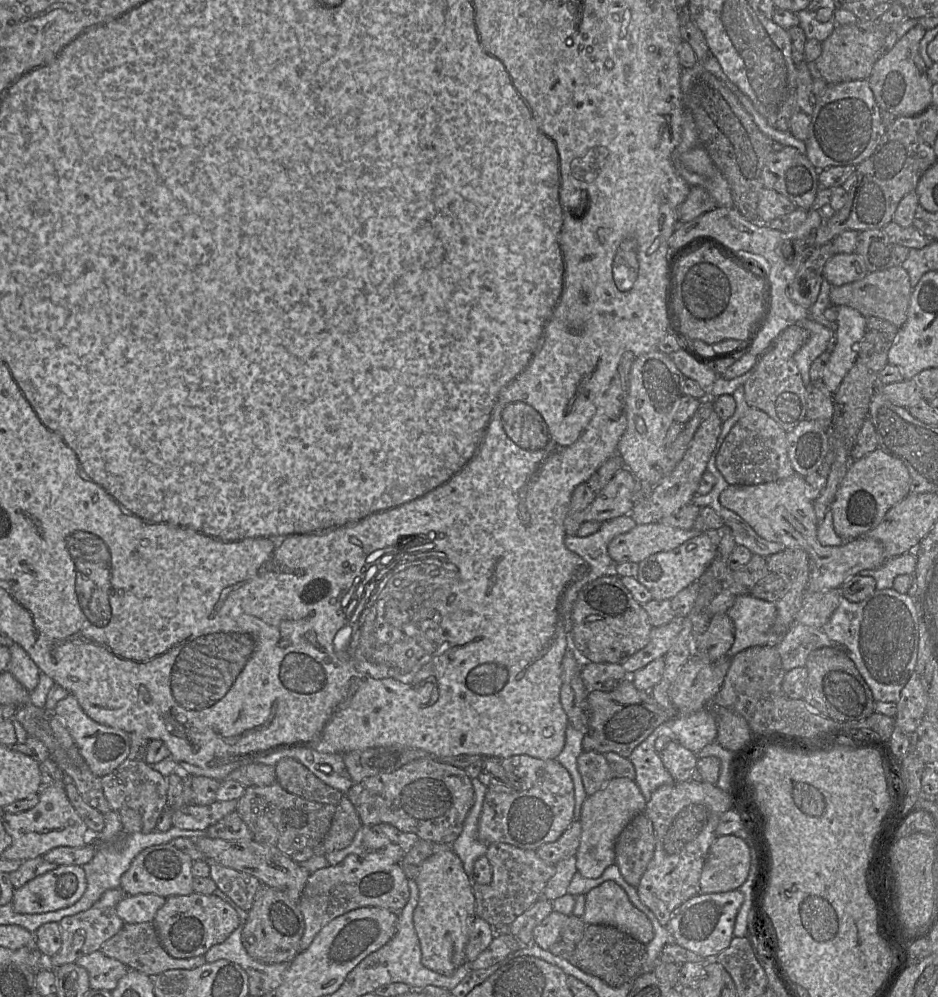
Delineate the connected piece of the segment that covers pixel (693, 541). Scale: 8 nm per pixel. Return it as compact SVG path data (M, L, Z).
M708 535L693 537L671 551L653 554L638 563L636 578L649 590L653 599L672 599L678 592L700 578L715 558L716 550L717 546Z

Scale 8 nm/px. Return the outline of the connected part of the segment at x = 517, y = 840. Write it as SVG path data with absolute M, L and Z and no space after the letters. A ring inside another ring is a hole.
M513 755L500 759L500 769L497 776L491 776L490 784L487 786L482 812L478 822L478 839L486 845L493 843L508 843L521 849L536 850L540 846L555 842L565 832L574 820L574 787L568 771L556 760L541 760L528 755Z

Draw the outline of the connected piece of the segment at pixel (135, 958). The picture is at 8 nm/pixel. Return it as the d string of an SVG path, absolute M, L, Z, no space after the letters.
M153 922L124 924L122 929L108 939L100 949L106 956L114 958L129 969L137 970L152 978L168 970L195 969L206 963L204 955L192 958L174 958L162 946Z

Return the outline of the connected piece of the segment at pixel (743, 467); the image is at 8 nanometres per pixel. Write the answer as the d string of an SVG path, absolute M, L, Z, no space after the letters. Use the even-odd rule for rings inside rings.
M751 407L748 408L746 414L742 418L740 418L737 421L737 423L731 428L730 432L728 433L725 440L723 441L719 449L719 452L716 456L716 466L729 485L763 484L767 482L782 480L796 473L791 465L788 452L787 452L787 432L782 427L780 427L778 423L775 420L773 420L768 414L766 414L765 412L759 409L751 408Z

